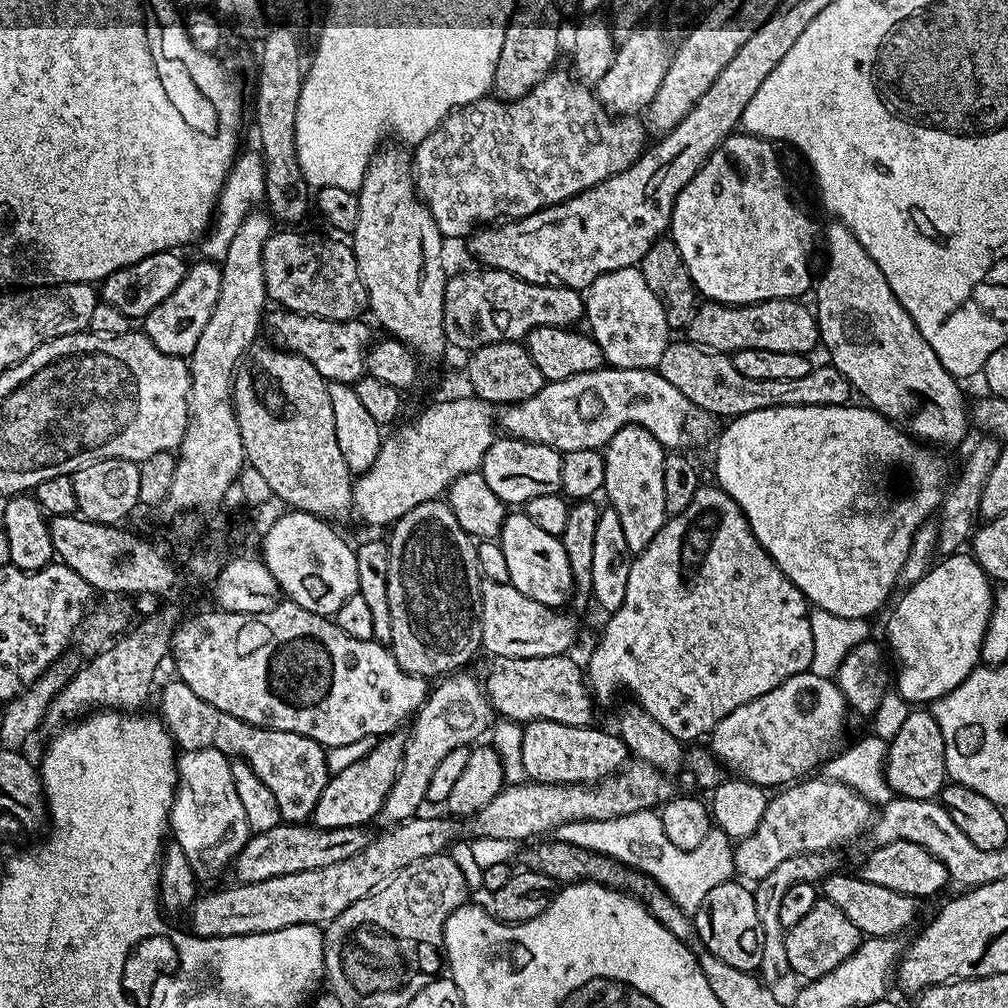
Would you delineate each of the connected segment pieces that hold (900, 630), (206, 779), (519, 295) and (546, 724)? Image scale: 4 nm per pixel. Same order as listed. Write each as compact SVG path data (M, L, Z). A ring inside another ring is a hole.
M957 554L955 556L943 557L943 559L941 559L939 562L933 563L932 567L929 568L927 574L923 576L923 578L917 584L911 585L911 587L909 587L907 591L905 591L908 593L906 593L905 596L902 597L901 600L897 602L896 609L894 609L893 612L890 613L888 616L888 644L889 645L887 644L887 647L890 649L890 652L891 652L890 647L892 647L892 652L894 655L896 655L897 662L901 664L900 673L898 673L897 676L895 673L895 676L894 676L894 688L897 692L900 692L901 698L906 700L909 705L928 706L928 705L931 705L935 701L941 700L941 698L943 698L946 695L946 693L948 693L950 690L954 690L954 686L958 686L959 684L961 684L963 680L965 680L965 678L968 677L968 675L971 674L972 671L976 669L978 665L981 663L980 651L982 650L982 638L986 634L986 626L988 625L988 622L990 620L990 614L992 613L992 593L993 591L994 591L993 581L988 579L988 575L986 575L985 572L982 570L982 566L978 566L978 562L976 560L973 560L971 555L968 555L968 554Z
M194 750L193 752L184 752L176 761L176 797L172 803L172 815L170 817L170 836L178 846L182 846L182 851L186 858L190 858L190 866L195 870L197 877L216 876L220 868L224 868L235 861L236 855L246 846L249 838L248 823L246 822L246 809L242 806L242 801L238 799L238 790L234 790L234 774L232 773L232 760L223 756L218 750Z
M497 268L449 275L444 286L444 339L456 348L475 350L503 340L523 341L538 326L566 328L585 319L584 296L574 288L531 284Z
M529 720L523 725L522 766L525 777L538 784L595 784L624 767L630 753L615 731L603 732L597 726L566 726L553 720Z

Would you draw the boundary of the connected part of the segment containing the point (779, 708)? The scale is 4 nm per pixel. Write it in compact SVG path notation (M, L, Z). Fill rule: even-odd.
M812 671L794 674L794 678L786 678L774 690L754 698L754 702L726 714L710 733L710 751L739 779L776 790L815 773L812 771L817 771L841 747L847 716L850 709L835 679L819 677Z

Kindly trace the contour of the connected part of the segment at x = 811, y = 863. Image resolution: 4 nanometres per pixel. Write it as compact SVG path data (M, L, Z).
M835 851L831 852L803 852L797 856L786 858L786 862L780 863L775 870L770 870L766 878L755 881L752 897L754 898L754 910L758 910L758 922L760 923L760 935L764 941L764 953L759 971L768 976L780 976L789 971L786 958L786 946L784 945L785 928L782 922L778 922L778 913L782 907L782 897L790 886L798 886L798 882L819 885L825 876L831 876L837 871Z

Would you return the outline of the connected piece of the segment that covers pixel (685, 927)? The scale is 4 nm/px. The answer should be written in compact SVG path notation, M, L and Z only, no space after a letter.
M555 838L548 839L545 839L543 842L533 843L531 845L533 848L525 854L524 860L528 863L525 865L527 865L531 871L546 874L551 880L557 882L605 884L608 888L617 888L619 892L631 893L641 904L645 904L645 906L648 907L648 912L654 914L654 918L659 924L666 926L666 930L670 930L670 934L674 934L679 940L685 942L693 939L694 924L690 919L689 913L683 912L683 910L660 889L660 885L657 884L656 881L650 879L642 872L637 872L634 868L628 868L626 865L618 863L618 861L609 856L600 856L597 852L582 850L578 846L570 846L566 842Z

